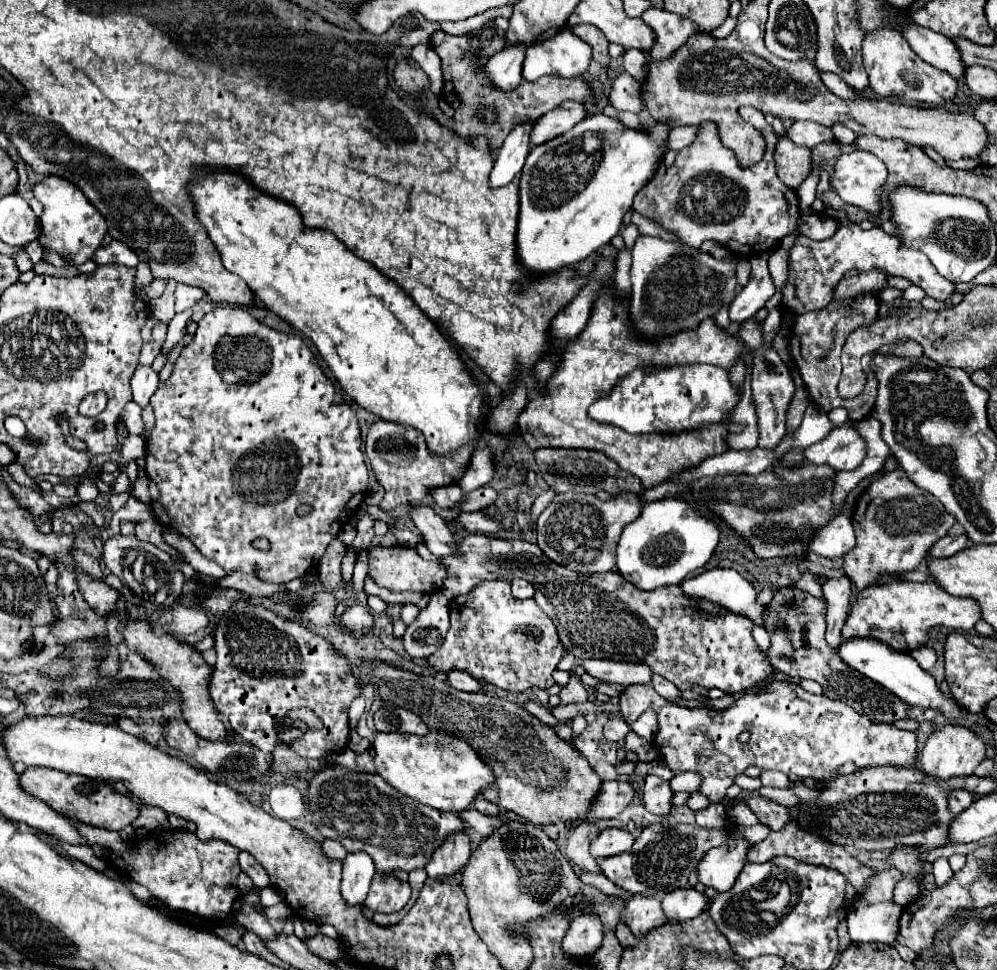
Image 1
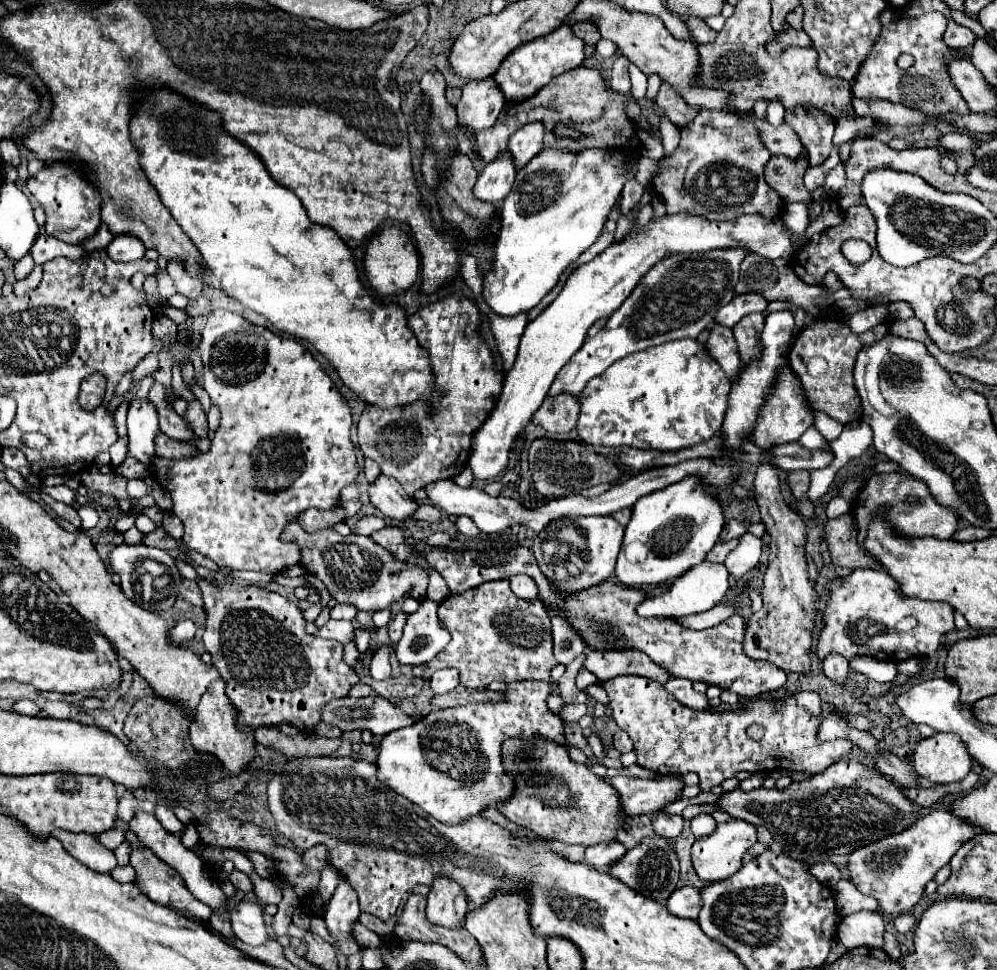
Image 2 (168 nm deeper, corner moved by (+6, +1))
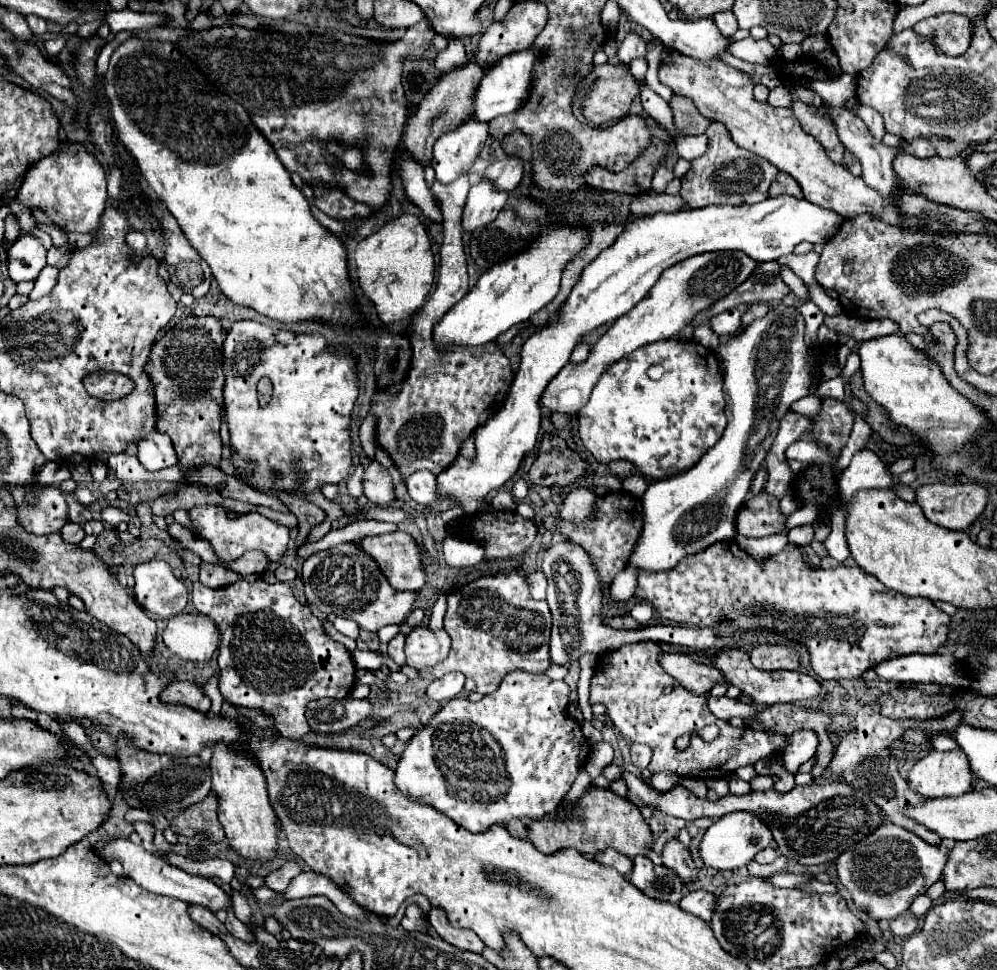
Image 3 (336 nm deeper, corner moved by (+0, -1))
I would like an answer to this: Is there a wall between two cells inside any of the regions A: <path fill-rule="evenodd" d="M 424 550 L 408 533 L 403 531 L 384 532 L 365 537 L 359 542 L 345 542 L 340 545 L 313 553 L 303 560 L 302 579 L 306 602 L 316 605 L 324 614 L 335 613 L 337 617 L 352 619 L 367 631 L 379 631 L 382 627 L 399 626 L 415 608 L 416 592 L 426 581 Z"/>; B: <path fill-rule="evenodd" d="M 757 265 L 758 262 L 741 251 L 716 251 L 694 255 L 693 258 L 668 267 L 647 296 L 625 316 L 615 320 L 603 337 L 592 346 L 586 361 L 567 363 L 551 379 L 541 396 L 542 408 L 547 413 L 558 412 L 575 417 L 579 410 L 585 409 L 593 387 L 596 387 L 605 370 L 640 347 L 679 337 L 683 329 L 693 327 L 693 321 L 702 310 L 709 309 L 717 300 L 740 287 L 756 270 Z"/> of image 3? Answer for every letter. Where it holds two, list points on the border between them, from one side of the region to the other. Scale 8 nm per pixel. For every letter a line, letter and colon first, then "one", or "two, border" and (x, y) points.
A: two, border (359, 542), (360, 547), (377, 563), (391, 585), (415, 592)
B: one

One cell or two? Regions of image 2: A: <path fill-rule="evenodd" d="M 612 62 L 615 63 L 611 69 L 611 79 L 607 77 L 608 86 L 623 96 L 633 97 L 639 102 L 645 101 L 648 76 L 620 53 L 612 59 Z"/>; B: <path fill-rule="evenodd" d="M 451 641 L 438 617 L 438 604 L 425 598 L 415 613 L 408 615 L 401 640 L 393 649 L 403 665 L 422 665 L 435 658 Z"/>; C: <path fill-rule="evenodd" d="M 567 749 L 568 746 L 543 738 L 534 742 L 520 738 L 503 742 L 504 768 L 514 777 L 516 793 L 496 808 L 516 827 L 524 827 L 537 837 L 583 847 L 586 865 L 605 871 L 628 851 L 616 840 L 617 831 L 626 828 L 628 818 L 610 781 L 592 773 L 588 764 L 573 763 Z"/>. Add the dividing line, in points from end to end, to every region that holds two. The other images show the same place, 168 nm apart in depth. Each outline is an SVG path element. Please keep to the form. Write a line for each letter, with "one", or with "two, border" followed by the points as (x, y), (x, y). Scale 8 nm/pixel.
A: two, border (630, 62), (627, 68), (630, 96)
B: one
C: two, border (615, 840), (591, 844), (584, 848)

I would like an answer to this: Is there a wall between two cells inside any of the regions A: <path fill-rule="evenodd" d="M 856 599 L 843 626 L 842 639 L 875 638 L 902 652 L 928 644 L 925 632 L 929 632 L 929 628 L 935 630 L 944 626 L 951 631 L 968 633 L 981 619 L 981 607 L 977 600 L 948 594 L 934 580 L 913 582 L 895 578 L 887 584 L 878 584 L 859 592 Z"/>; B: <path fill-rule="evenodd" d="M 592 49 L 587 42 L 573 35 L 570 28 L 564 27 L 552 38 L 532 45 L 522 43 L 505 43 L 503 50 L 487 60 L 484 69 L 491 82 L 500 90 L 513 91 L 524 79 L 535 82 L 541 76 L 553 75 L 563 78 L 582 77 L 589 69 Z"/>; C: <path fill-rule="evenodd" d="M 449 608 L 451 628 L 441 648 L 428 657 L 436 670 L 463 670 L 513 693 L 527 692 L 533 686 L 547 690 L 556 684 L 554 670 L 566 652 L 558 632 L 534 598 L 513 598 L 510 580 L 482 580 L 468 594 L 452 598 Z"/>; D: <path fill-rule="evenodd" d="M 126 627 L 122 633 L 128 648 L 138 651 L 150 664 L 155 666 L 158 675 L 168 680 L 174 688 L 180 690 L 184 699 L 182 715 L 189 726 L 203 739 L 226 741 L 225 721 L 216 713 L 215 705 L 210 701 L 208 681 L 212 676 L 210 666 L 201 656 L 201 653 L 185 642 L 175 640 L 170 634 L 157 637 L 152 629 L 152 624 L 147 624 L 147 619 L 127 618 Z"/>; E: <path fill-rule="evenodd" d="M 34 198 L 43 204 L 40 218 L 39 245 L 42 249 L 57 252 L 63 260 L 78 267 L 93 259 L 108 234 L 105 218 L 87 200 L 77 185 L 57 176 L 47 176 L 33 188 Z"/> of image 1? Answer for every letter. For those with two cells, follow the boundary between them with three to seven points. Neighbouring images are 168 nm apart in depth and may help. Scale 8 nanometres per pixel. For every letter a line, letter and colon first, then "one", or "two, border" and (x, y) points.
A: one
B: two, border (529, 45), (524, 53), (521, 72), (523, 79)
C: one
D: one
E: one

